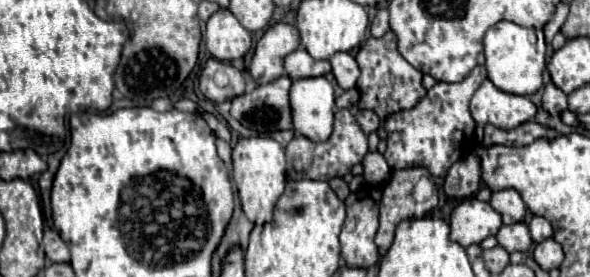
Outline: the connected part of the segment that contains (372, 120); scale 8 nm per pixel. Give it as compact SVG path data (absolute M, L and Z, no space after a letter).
M356 109L356 111L354 111L354 117L356 117L358 125L362 127L362 131L364 131L366 135L368 135L368 133L372 133L372 131L376 131L376 129L378 129L378 125L380 125L380 119L378 119L378 115L376 115L374 111Z

